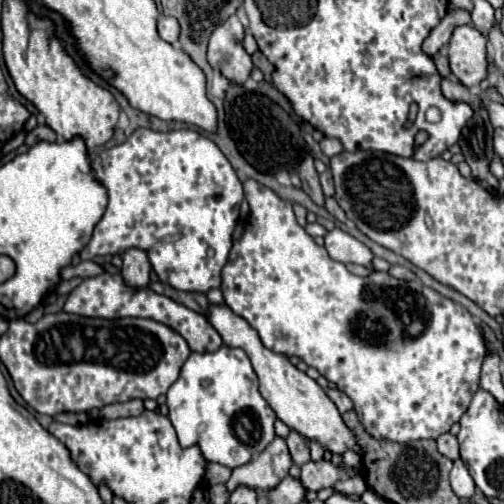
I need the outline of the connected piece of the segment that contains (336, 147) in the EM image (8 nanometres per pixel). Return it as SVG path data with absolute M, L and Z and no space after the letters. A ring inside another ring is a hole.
M322 138L322 142L320 142L320 148L322 148L322 152L330 158L330 156L336 156L336 154L340 154L344 148L342 148L342 144L340 144L340 140L336 140L336 138Z

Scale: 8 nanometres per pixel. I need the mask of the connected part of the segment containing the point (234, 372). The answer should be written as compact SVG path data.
M222 346L216 352L192 352L188 356L188 360L184 362L178 380L170 386L166 404L170 410L168 418L172 420L172 424L176 428L180 444L184 448L198 444L208 462L218 462L228 468L244 466L246 462L250 462L256 456L258 442L260 442L260 448L264 450L264 446L268 446L268 442L272 442L272 438L276 436L276 432L274 432L276 414L270 408L270 404L260 396L258 378L252 370L250 358L240 348Z

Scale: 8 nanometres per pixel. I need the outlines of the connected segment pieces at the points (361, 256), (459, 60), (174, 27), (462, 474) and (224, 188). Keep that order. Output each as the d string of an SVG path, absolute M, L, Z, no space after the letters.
M334 228L324 236L324 248L328 250L328 256L332 260L338 262L354 262L354 264L362 264L362 266L370 266L374 254L354 236L350 236L348 232Z
M458 26L450 38L448 58L452 74L468 88L480 86L488 76L488 38L474 26Z
M160 16L158 18L158 32L160 36L170 42L170 44L178 44L178 36L180 36L180 24L176 18L172 16Z
M462 460L454 462L454 468L450 472L450 482L452 482L452 490L456 492L458 498L472 498L474 496L474 480Z
M138 128L124 144L94 156L92 168L108 190L108 206L102 220L94 226L92 240L80 252L82 260L106 254L120 256L128 248L142 248L148 252L158 278L178 290L208 292L220 286L220 270L232 248L232 232L236 228L244 190L234 168L210 138L196 130L154 132L150 128Z

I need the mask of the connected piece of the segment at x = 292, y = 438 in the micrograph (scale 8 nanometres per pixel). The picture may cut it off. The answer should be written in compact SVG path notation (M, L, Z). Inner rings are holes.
M292 430L292 432L288 434L286 442L288 442L288 448L290 448L290 454L292 454L294 464L302 466L304 462L310 460L310 448L308 448L308 438L306 438L306 436L302 436L300 432Z

